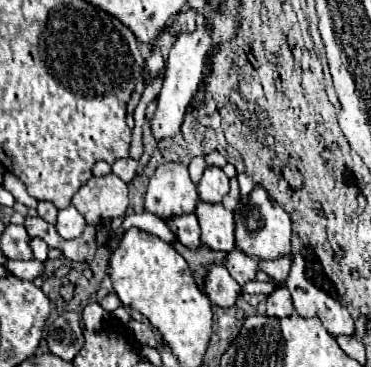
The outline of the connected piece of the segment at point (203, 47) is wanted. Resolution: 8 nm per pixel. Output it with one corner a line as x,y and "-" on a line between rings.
199,20
195,30
191,34
179,34
175,46
169,52
169,60
167,60
167,68
165,68
165,80
163,80
163,88
159,92
159,104
155,110
155,116
151,120
151,132
157,140
163,138
171,138
179,132
181,122
185,118
185,108
189,106
193,92
199,90
201,80
205,78
205,68
207,68
207,54
213,46
213,26
211,22

